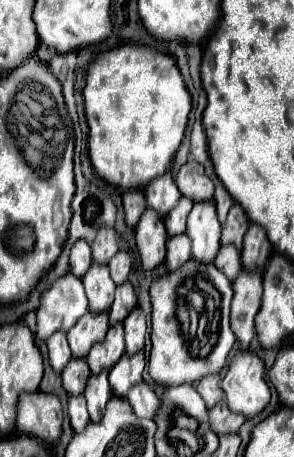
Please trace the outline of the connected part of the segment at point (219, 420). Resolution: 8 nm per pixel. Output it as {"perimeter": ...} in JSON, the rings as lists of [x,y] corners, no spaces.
{"perimeter":[[[219,401],[211,411],[209,411],[209,423],[213,433],[223,435],[223,433],[237,433],[237,429],[243,425],[245,417],[239,413],[233,413],[225,401]]]}

